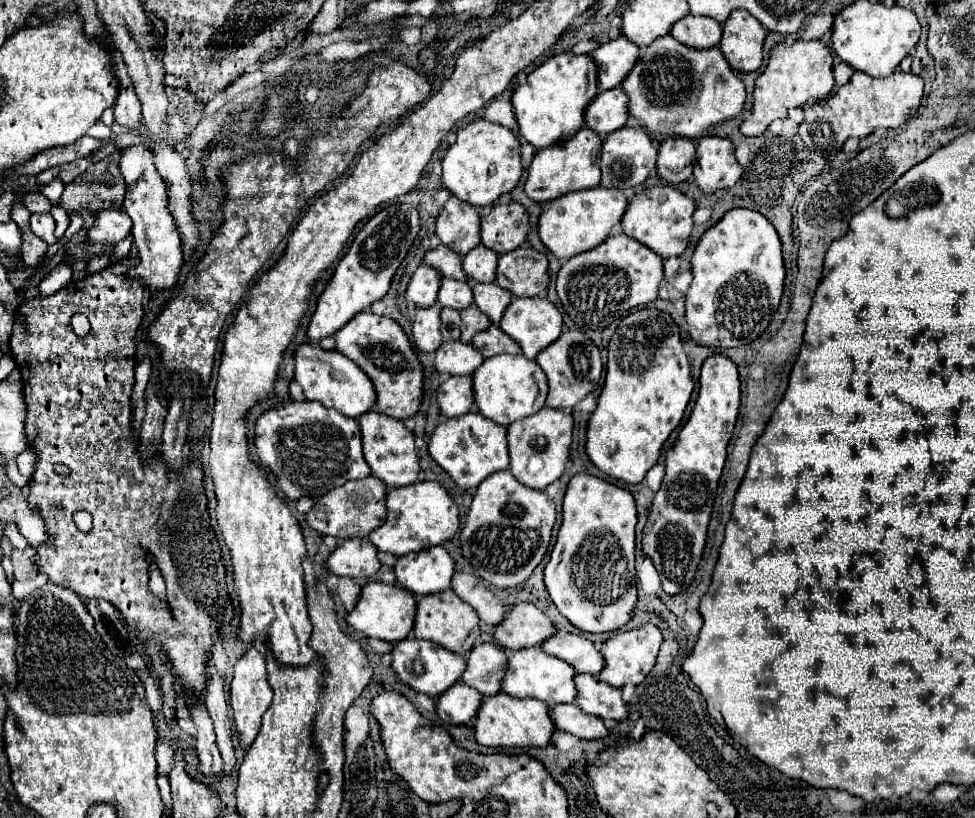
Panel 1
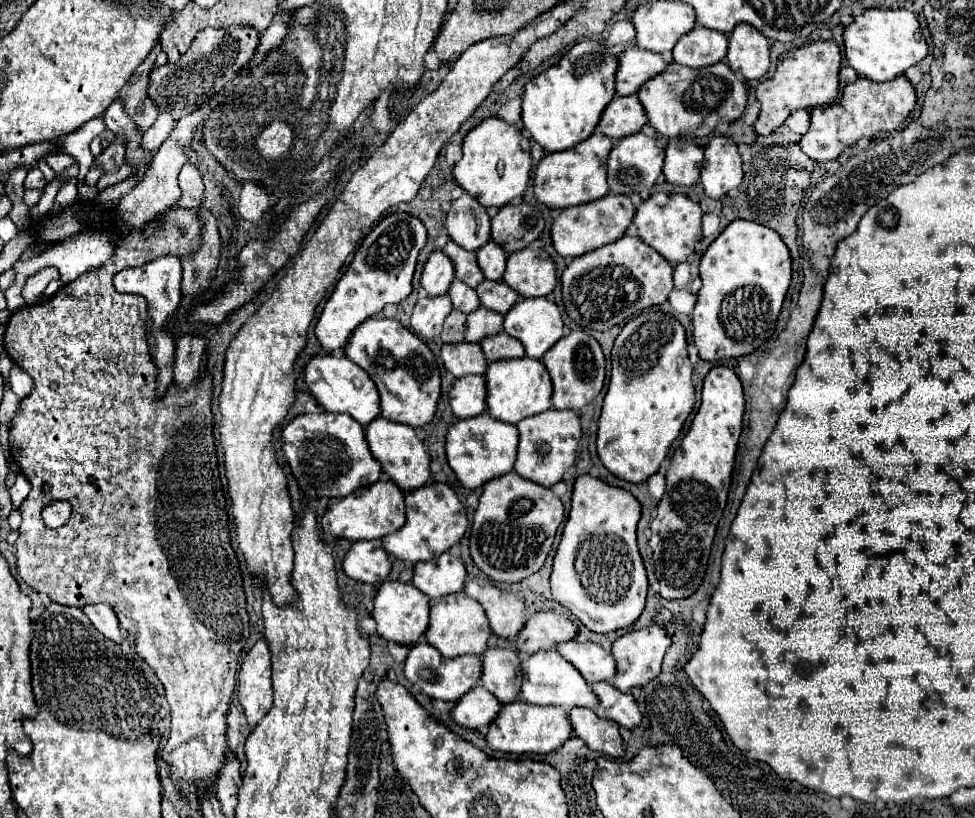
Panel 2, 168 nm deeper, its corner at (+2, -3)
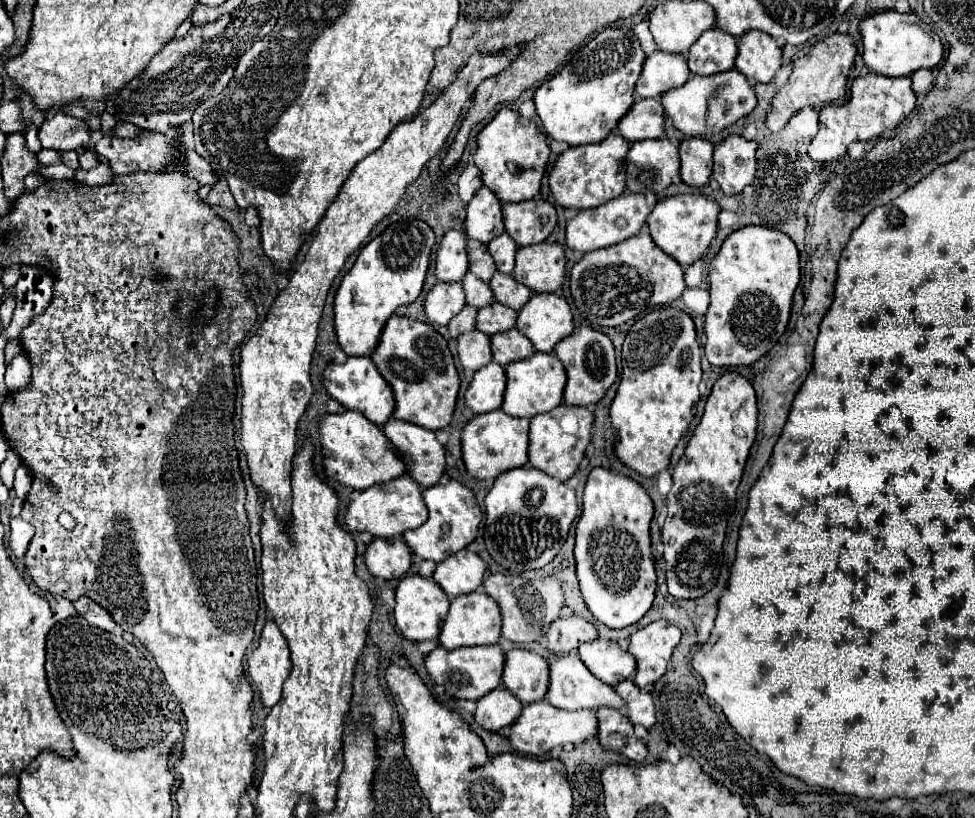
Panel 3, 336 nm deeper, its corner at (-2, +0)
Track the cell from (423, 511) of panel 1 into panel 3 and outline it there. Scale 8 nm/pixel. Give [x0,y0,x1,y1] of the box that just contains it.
[405,480,483,562]

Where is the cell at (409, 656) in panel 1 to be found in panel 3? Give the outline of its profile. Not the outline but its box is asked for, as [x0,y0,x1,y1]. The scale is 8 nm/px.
[425,644,505,700]

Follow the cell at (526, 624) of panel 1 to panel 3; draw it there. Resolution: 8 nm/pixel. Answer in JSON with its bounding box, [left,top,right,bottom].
[547,618,597,654]

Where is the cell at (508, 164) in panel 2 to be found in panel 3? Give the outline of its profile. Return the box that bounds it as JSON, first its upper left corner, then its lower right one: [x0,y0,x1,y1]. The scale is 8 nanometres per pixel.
[475,108,549,202]

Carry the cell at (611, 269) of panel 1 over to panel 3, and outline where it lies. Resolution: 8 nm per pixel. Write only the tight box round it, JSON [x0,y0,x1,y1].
[571,232,685,326]

